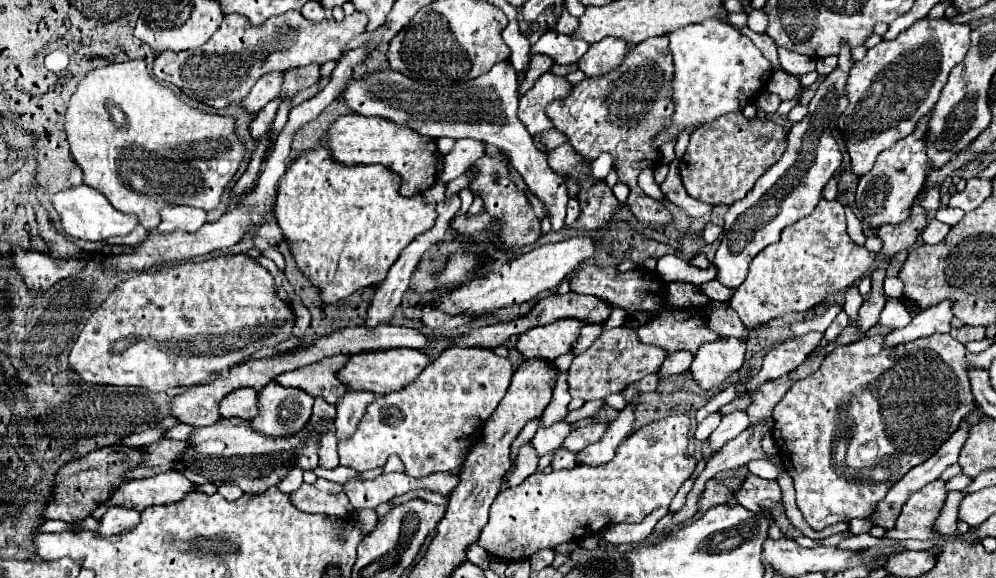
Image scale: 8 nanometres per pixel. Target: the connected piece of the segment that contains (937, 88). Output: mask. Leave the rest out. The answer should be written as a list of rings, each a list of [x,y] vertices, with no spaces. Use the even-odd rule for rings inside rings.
[[[923,17],[893,41],[881,41],[871,47],[867,55],[857,61],[847,81],[849,107],[837,121],[855,175],[861,177],[871,171],[877,155],[903,135],[909,135],[915,123],[933,109],[947,85],[951,69],[961,63],[969,51],[969,33],[971,27],[967,23],[953,23],[947,17]]]

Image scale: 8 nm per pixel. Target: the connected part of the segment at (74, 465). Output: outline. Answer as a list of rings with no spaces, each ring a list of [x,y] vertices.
[[[115,443],[97,451],[87,453],[81,459],[73,459],[67,465],[63,465],[55,479],[53,497],[49,499],[47,509],[43,511],[45,519],[61,519],[67,523],[79,523],[85,517],[89,517],[95,507],[105,503],[115,487],[121,485],[121,481],[127,481],[127,471],[139,467],[145,459],[143,447],[127,447],[123,443]]]

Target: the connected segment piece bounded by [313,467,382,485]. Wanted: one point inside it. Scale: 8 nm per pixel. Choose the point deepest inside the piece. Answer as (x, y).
(341, 475)

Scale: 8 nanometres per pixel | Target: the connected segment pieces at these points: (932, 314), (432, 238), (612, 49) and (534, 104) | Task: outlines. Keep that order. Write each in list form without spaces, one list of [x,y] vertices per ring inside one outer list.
[[[943,301],[939,305],[933,305],[933,307],[917,313],[907,327],[887,333],[883,339],[883,349],[891,349],[895,345],[915,341],[919,337],[929,337],[933,333],[949,333],[951,319],[953,319],[951,301]]]
[[[455,193],[453,197],[437,203],[437,213],[439,213],[439,217],[437,217],[437,223],[433,225],[433,229],[429,229],[425,235],[419,235],[411,245],[407,245],[407,247],[403,249],[403,253],[399,255],[399,259],[397,259],[397,261],[393,263],[393,267],[389,269],[387,279],[377,287],[377,293],[375,293],[375,297],[373,297],[373,301],[371,301],[371,307],[369,307],[369,311],[367,311],[367,321],[365,321],[365,327],[367,327],[367,329],[375,329],[377,325],[391,321],[395,309],[401,305],[401,297],[403,297],[403,293],[405,293],[405,289],[407,289],[407,285],[409,285],[409,279],[411,279],[411,273],[413,273],[417,261],[421,259],[421,255],[423,255],[433,243],[439,243],[439,241],[445,239],[445,233],[447,233],[447,229],[449,229],[449,219],[459,211],[459,207],[461,207],[461,199],[459,199],[457,193]]]
[[[605,37],[593,43],[577,63],[587,77],[601,77],[619,67],[629,51],[631,43],[627,43],[623,37]]]
[[[547,71],[525,95],[519,97],[519,119],[531,135],[553,129],[553,121],[547,117],[545,109],[555,99],[563,99],[563,95],[567,97],[571,89],[573,85],[567,81],[567,77],[559,77]]]

